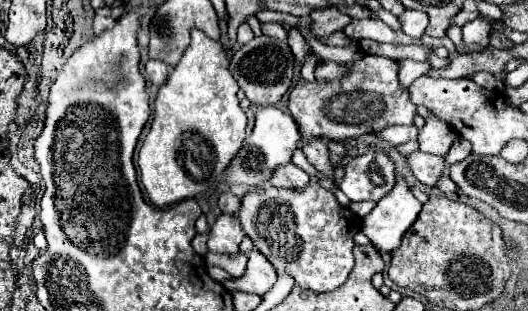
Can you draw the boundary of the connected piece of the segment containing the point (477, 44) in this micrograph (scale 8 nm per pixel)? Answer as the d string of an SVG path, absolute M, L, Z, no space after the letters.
M476 18L472 22L468 22L464 28L462 28L462 34L464 34L464 42L460 48L456 48L458 54L466 54L470 50L484 50L490 46L490 30L492 26L482 20L482 18Z

